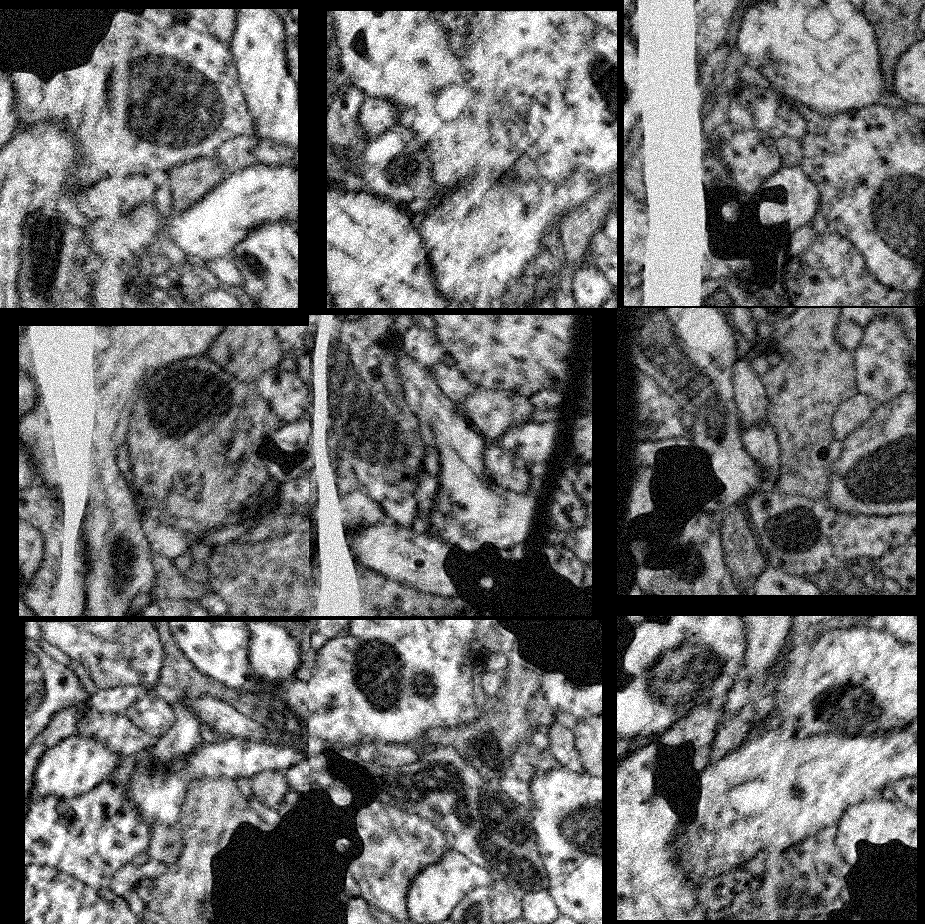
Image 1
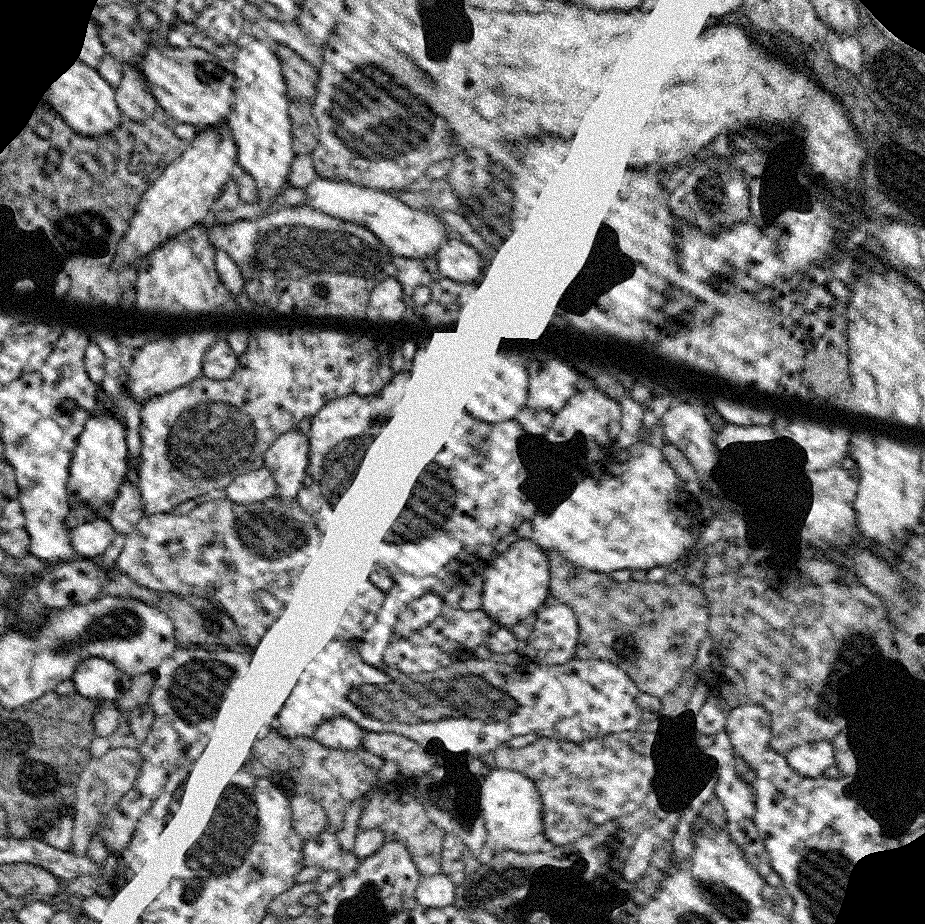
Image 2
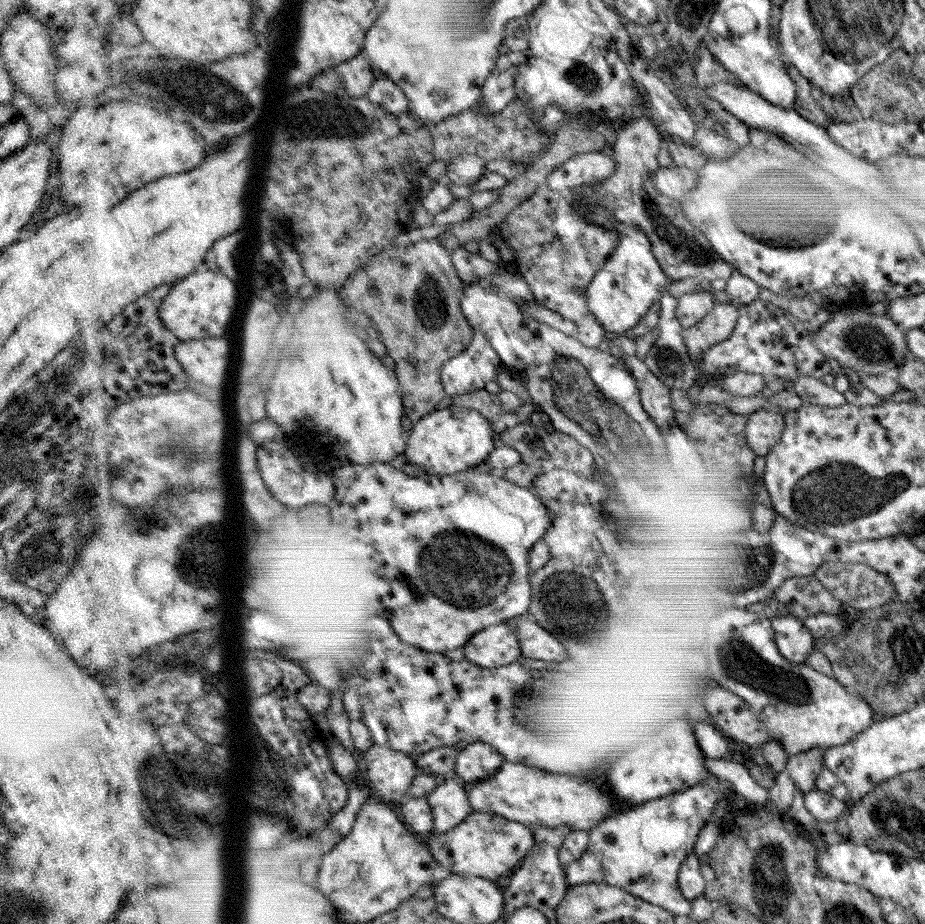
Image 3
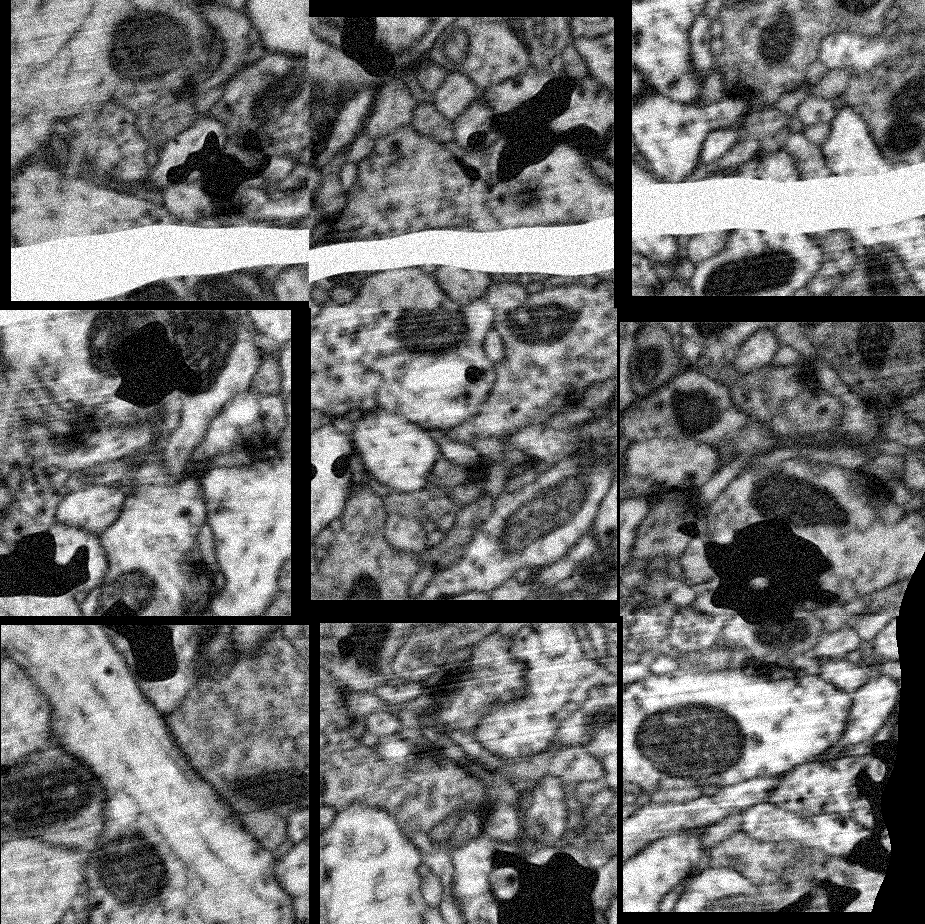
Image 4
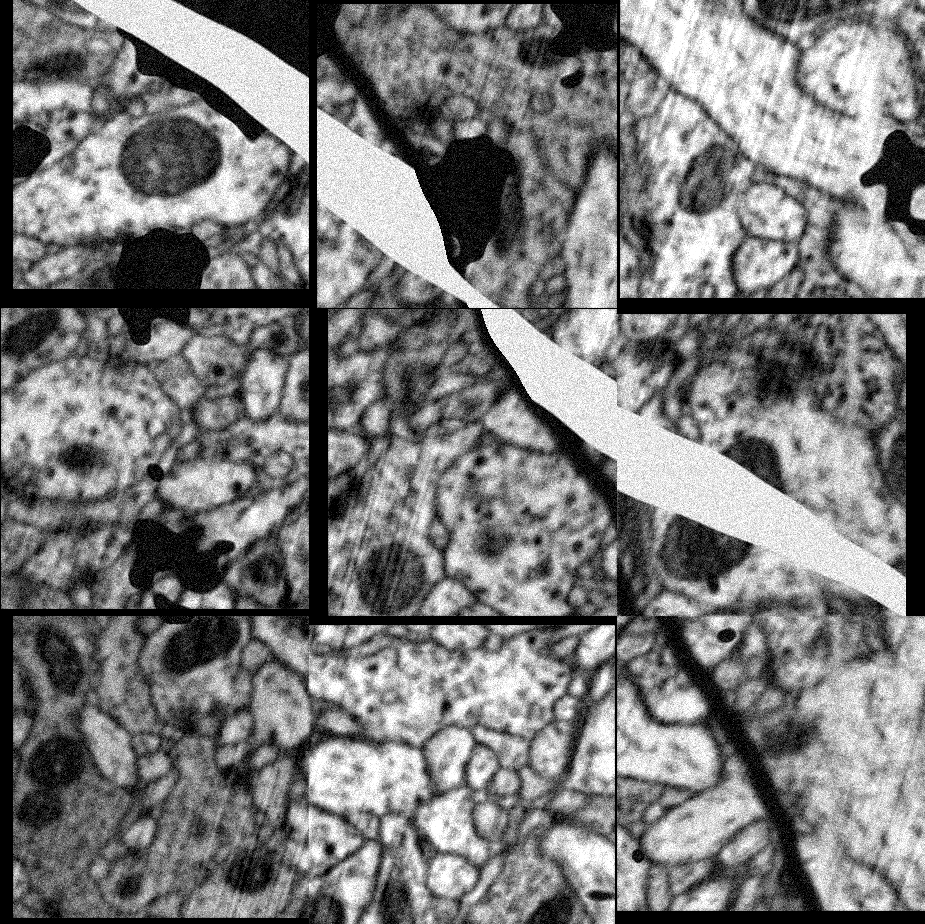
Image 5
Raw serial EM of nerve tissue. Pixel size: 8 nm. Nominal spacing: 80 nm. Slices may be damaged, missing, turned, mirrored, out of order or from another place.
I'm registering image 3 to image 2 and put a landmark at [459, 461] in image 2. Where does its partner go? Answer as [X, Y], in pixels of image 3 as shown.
[398, 554]

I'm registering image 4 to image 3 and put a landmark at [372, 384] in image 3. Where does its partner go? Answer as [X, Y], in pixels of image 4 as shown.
[320, 504]

